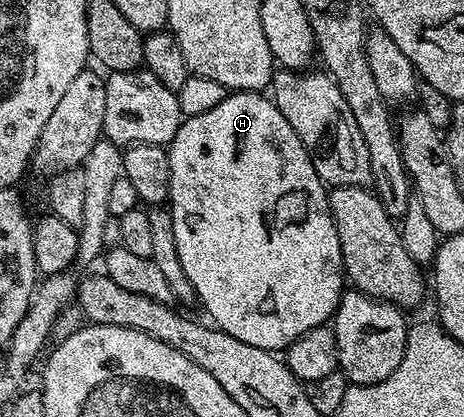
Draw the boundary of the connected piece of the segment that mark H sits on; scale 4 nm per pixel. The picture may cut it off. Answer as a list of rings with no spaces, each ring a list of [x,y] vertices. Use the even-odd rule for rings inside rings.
[[[231,91],[220,102],[220,106],[212,106],[205,114],[196,114],[183,119],[176,130],[174,141],[168,145],[170,154],[170,198],[168,207],[172,218],[172,230],[176,234],[176,254],[180,254],[180,266],[184,266],[184,274],[188,274],[188,282],[192,282],[197,303],[206,307],[217,327],[223,332],[232,334],[232,338],[240,338],[240,342],[248,342],[248,346],[260,346],[275,354],[289,348],[296,338],[300,338],[308,330],[321,328],[333,317],[344,291],[344,269],[340,238],[330,213],[330,197],[327,185],[316,174],[316,166],[312,166],[312,158],[296,138],[296,130],[288,126],[288,118],[280,114],[273,99],[262,92]]]

